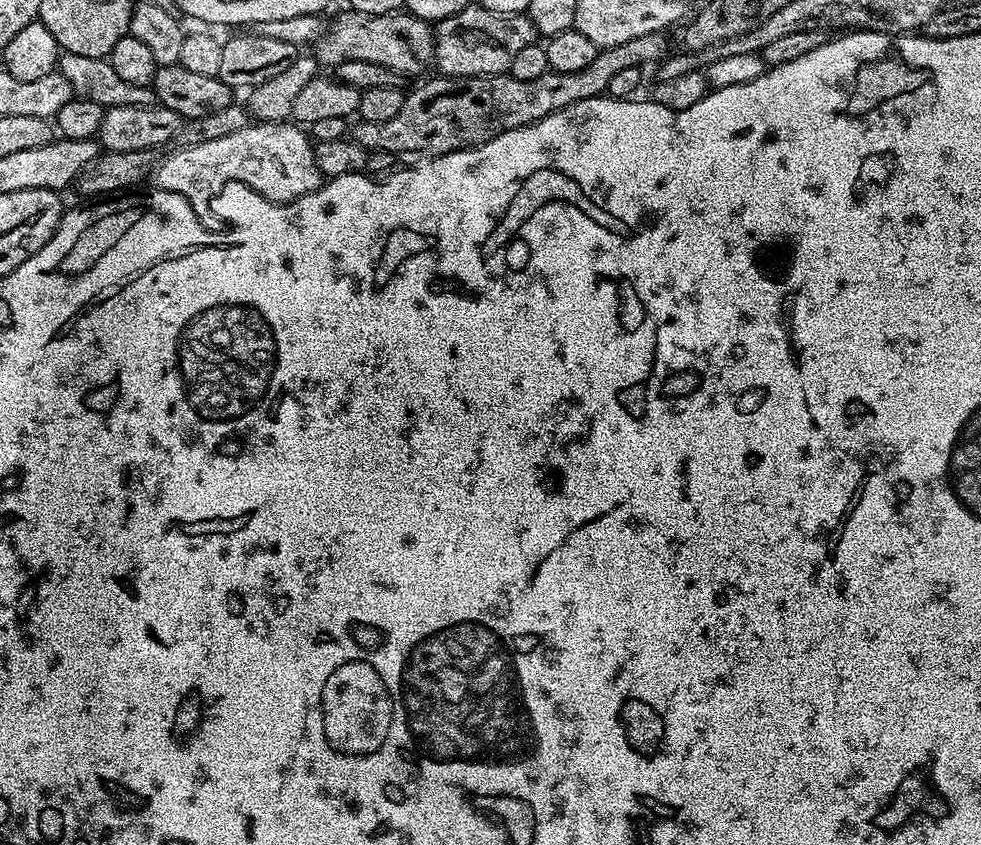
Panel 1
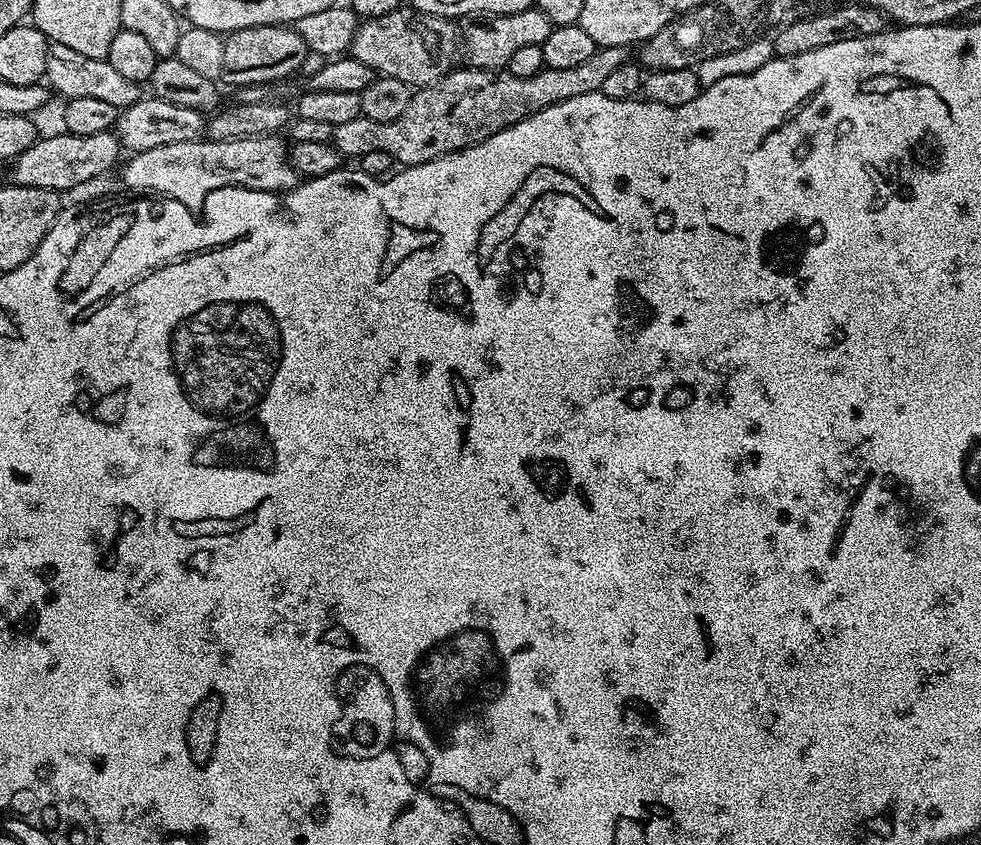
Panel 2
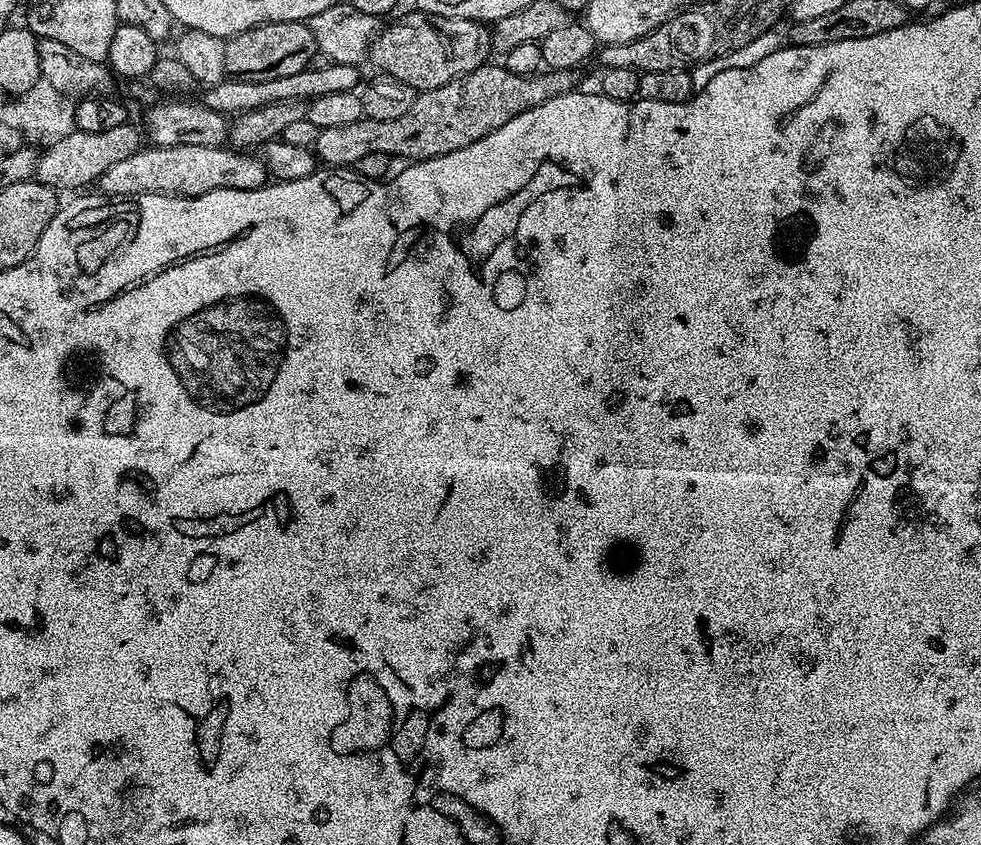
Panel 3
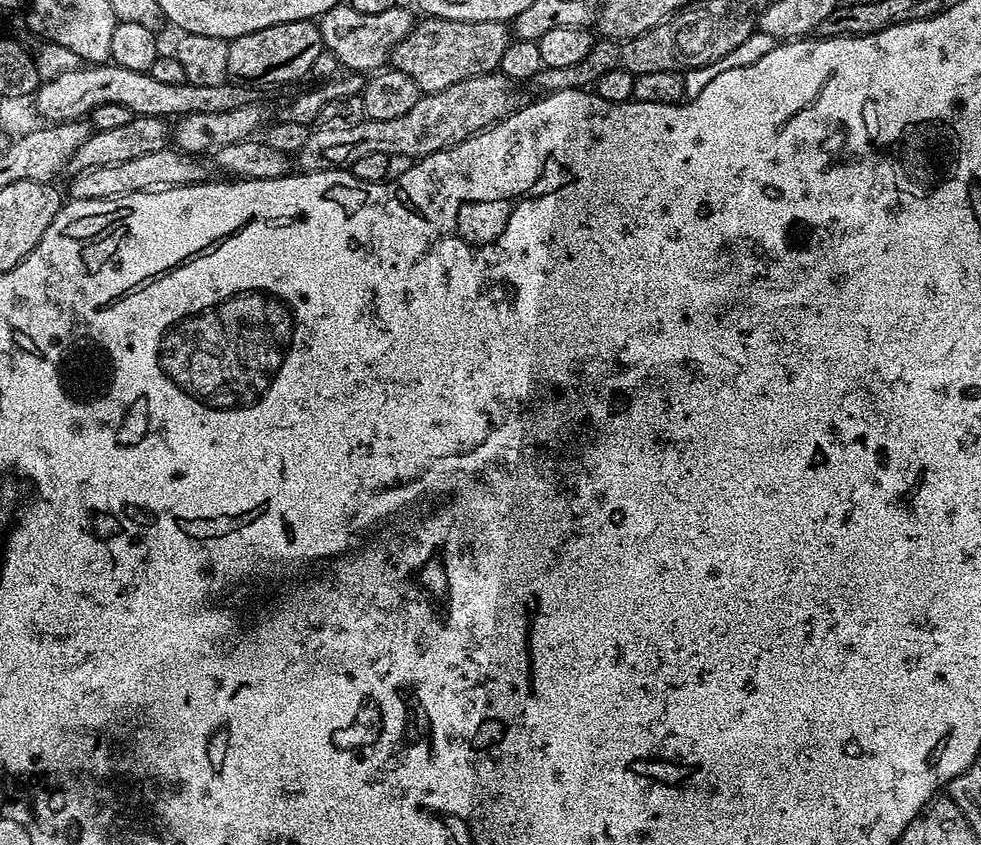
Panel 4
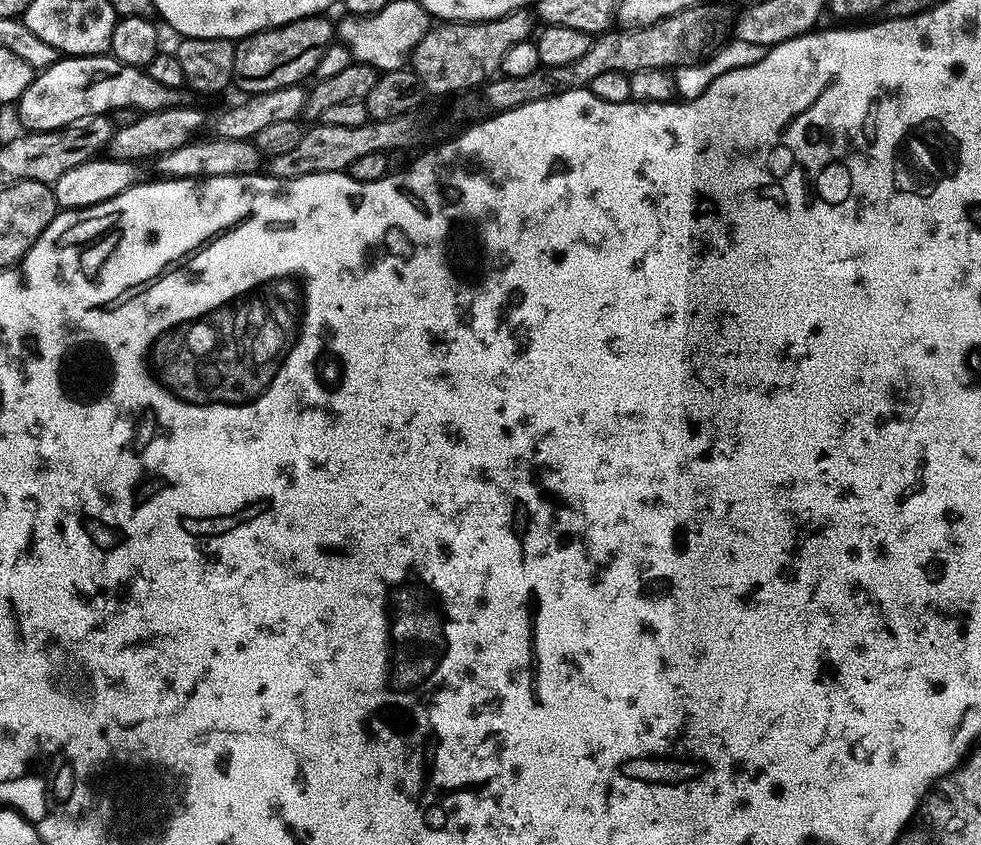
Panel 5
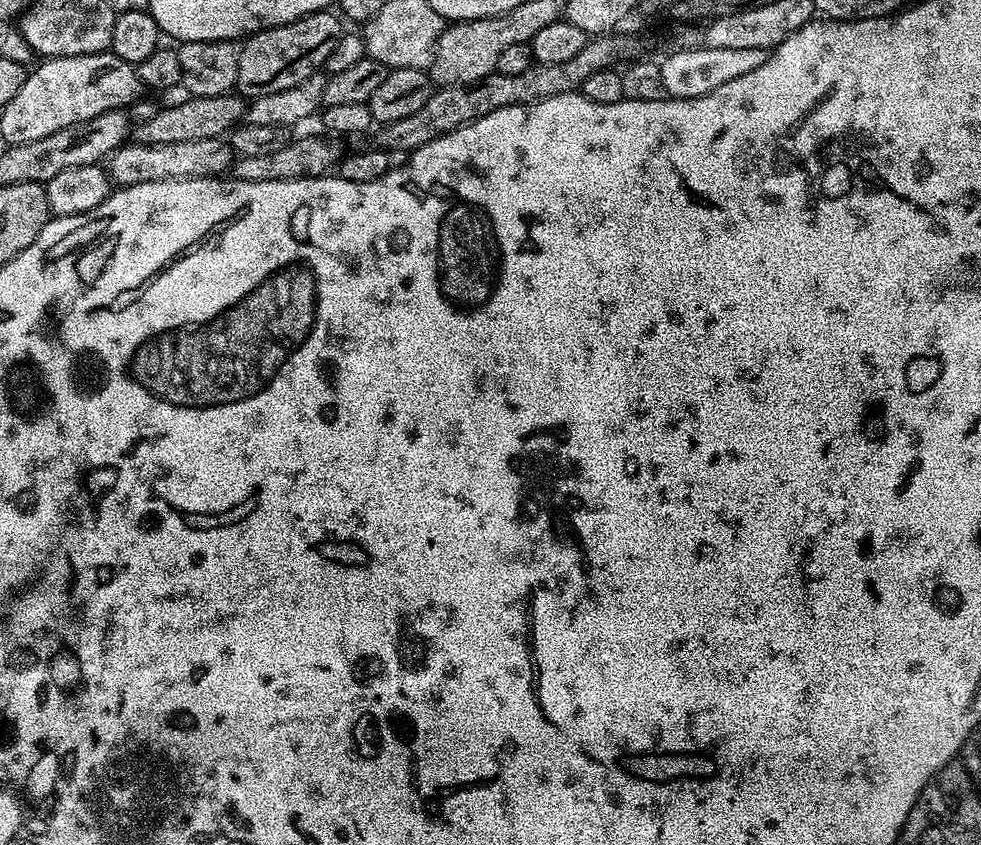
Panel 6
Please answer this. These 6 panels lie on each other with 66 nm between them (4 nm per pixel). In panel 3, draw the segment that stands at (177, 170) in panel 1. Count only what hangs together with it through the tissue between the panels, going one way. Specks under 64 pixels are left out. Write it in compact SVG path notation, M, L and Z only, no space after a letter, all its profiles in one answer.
M142 146L130 154L130 158L110 166L110 170L100 176L98 188L108 198L137 196L143 192L162 192L165 196L201 196L215 188L263 188L269 180L268 170L259 155L231 146Z

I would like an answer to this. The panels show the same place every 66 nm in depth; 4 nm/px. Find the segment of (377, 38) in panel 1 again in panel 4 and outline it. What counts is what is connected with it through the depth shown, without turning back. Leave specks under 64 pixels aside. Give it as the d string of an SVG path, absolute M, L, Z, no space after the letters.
M428 16L421 24L413 23L410 34L394 46L390 64L402 74L410 74L421 93L437 92L454 86L454 82L497 71L509 39L510 28L503 20L447 20Z

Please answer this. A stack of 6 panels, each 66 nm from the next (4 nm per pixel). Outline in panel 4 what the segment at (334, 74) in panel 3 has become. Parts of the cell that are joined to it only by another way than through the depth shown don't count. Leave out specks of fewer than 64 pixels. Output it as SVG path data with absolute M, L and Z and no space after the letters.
M105 62L81 66L66 74L58 74L58 78L53 80L45 80L36 89L34 97L36 108L45 121L63 122L87 117L98 106L106 106L106 102L130 106L133 116L179 118L186 114L222 114L222 110L238 110L238 106L260 100L260 92L259 87L239 82L225 82L218 86L157 82L151 72L126 70L117 64Z

